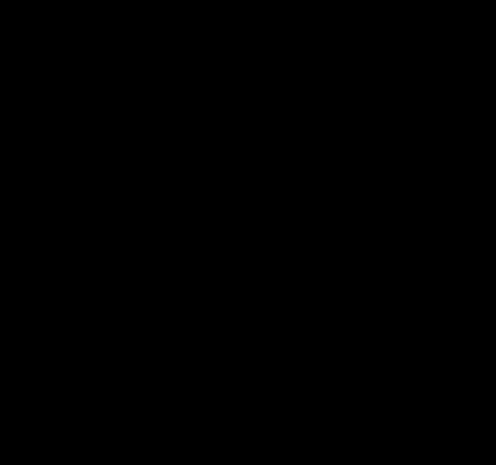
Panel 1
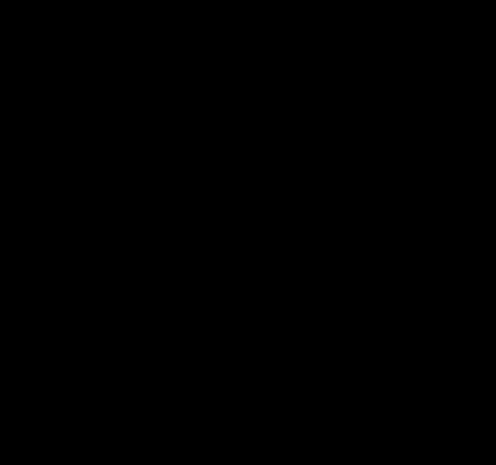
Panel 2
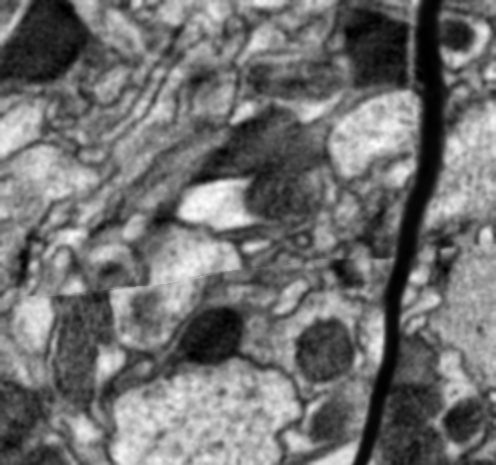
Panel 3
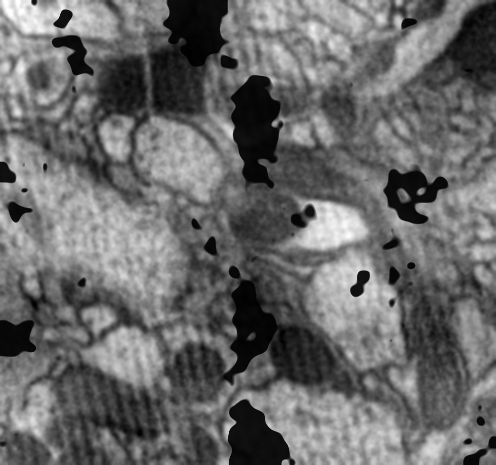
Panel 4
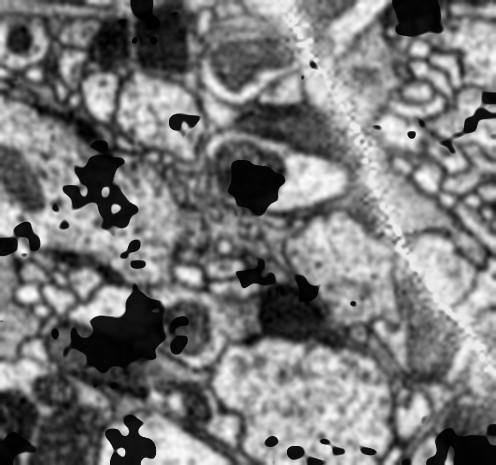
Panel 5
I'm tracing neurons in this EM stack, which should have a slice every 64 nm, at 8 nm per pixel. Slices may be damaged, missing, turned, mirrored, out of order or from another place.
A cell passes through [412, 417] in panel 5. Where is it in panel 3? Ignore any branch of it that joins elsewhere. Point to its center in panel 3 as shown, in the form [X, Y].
[84, 430]

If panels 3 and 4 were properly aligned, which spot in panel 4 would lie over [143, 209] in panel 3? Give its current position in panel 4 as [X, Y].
[404, 227]

